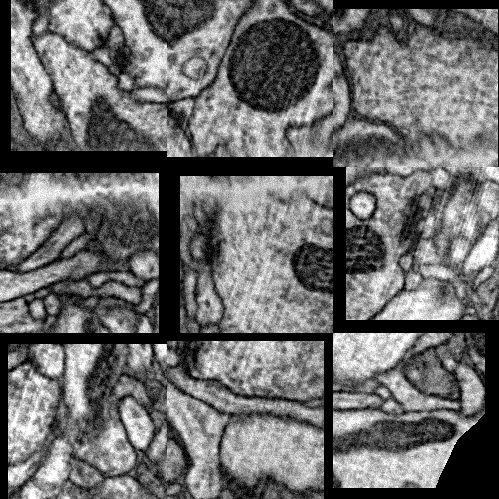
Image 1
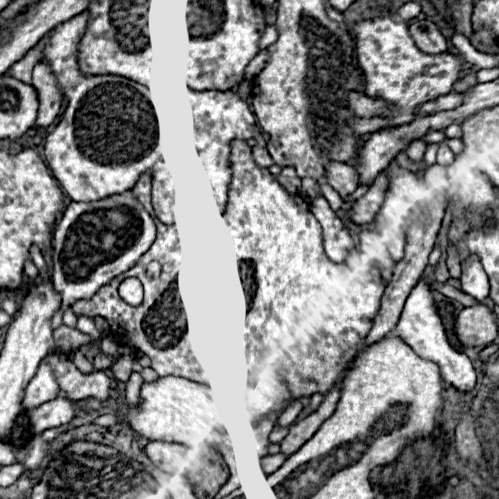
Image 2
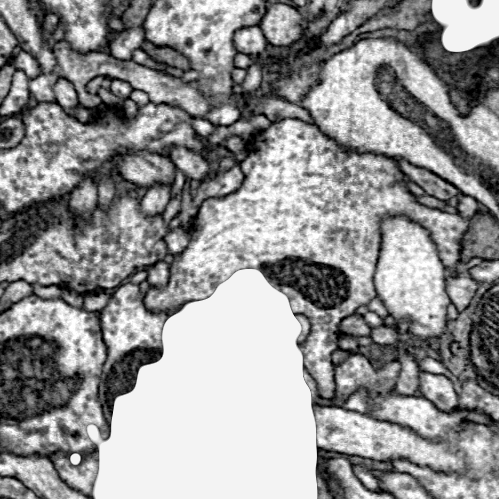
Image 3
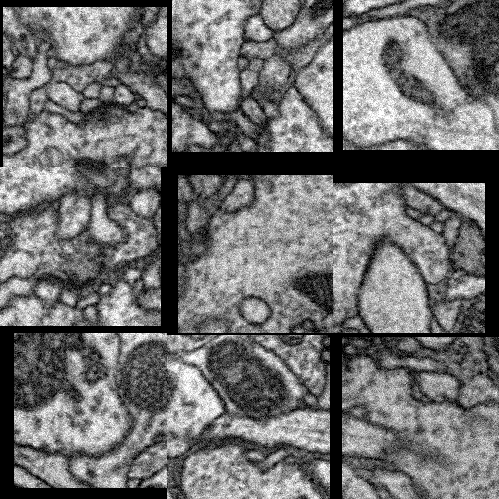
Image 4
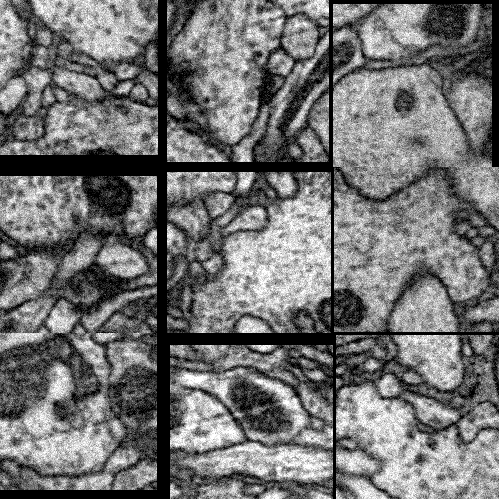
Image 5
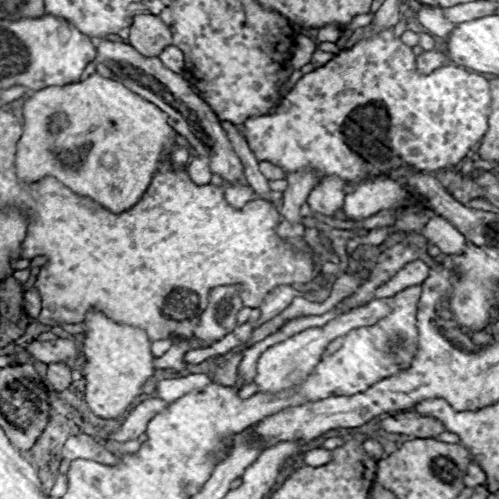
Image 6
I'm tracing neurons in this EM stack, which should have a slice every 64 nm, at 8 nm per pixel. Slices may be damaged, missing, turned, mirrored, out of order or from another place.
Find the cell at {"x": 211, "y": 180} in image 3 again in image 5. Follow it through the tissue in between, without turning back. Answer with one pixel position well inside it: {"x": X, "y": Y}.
{"x": 255, "y": 219}

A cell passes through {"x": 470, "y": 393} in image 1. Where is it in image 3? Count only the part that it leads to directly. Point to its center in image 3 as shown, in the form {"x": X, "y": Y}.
{"x": 490, "y": 270}

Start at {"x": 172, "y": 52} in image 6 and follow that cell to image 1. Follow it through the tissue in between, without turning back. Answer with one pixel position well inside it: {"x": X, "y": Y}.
{"x": 136, "y": 419}

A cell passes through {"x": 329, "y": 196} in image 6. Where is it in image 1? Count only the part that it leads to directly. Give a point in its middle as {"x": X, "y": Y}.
{"x": 146, "y": 265}

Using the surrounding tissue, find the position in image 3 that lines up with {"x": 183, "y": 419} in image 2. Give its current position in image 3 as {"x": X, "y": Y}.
{"x": 420, "y": 270}

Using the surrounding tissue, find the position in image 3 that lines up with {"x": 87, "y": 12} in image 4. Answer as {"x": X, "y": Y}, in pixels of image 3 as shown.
{"x": 87, "y": 5}

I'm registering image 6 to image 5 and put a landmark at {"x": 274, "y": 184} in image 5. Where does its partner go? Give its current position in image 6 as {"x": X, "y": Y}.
{"x": 213, "y": 163}

